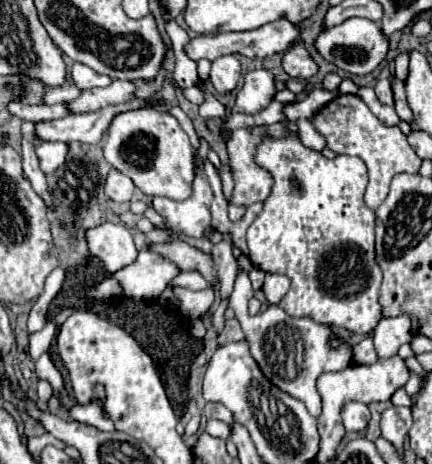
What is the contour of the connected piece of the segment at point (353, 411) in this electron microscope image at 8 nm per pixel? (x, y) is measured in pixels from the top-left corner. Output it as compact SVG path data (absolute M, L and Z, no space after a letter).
M345 403L341 409L341 419L343 419L343 427L349 433L363 433L367 423L369 423L369 407L365 403Z

